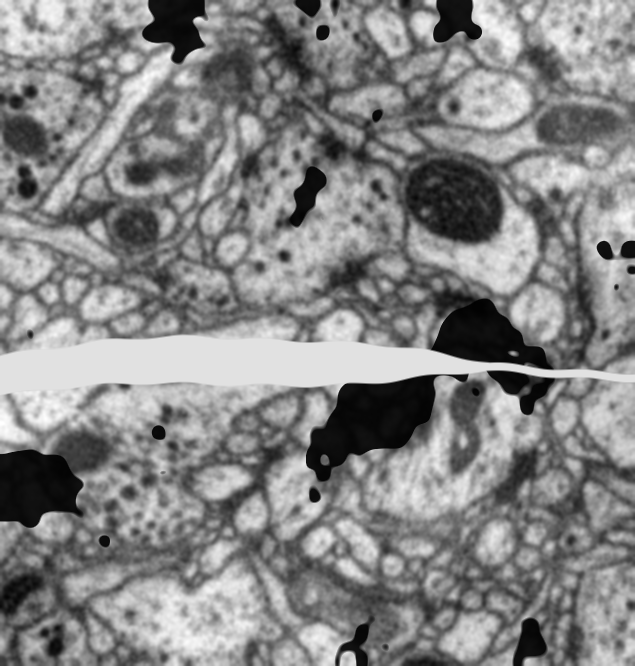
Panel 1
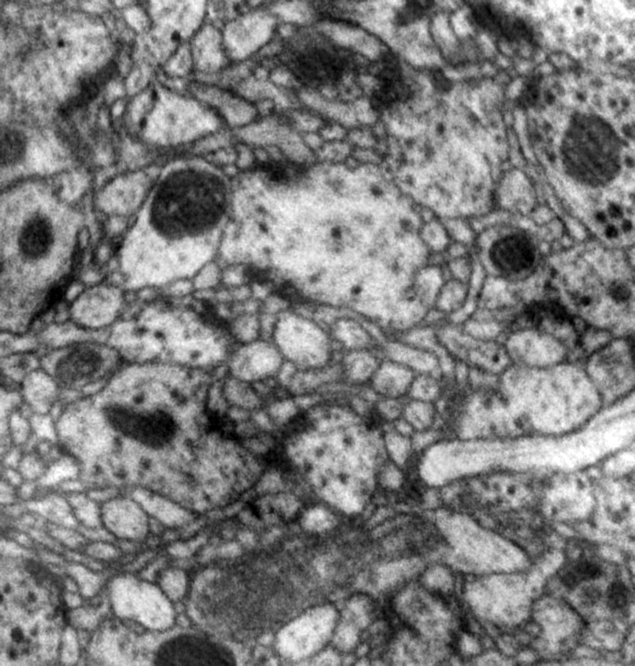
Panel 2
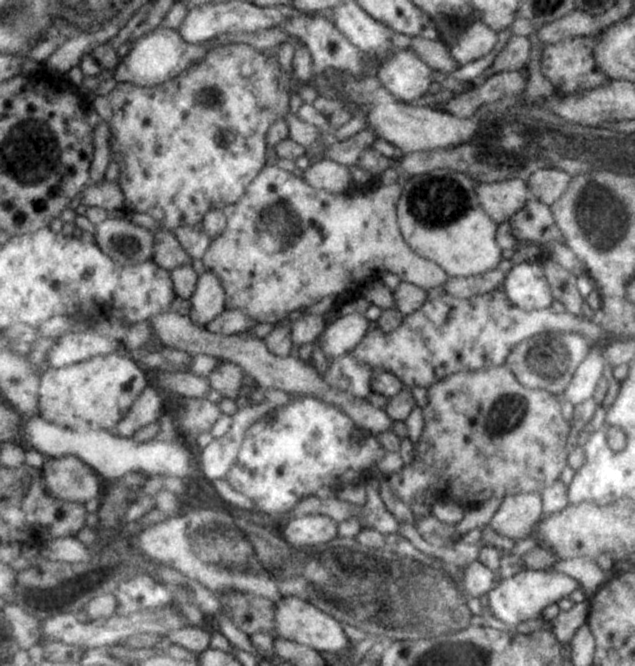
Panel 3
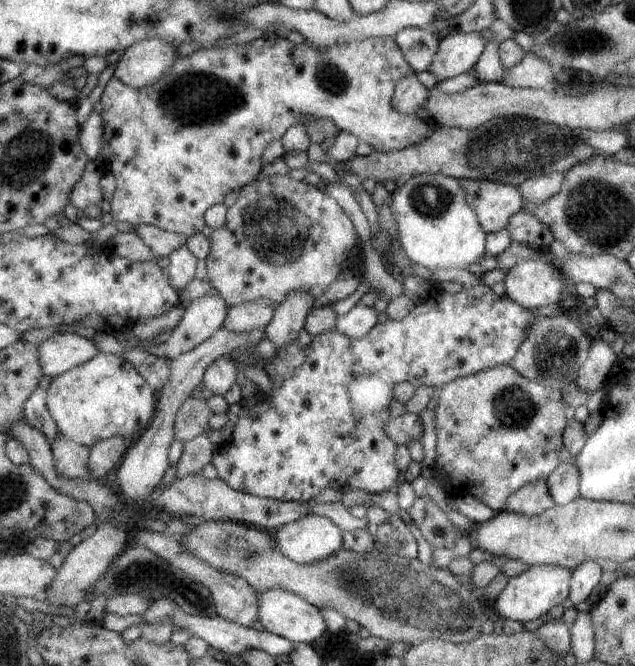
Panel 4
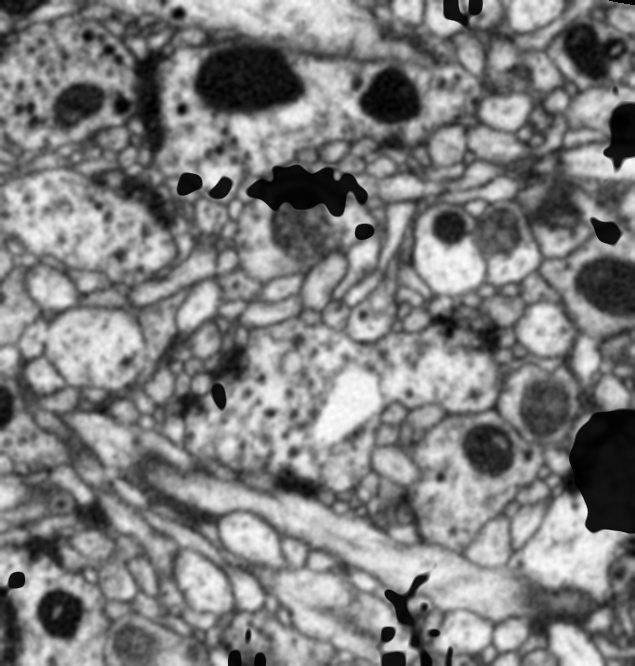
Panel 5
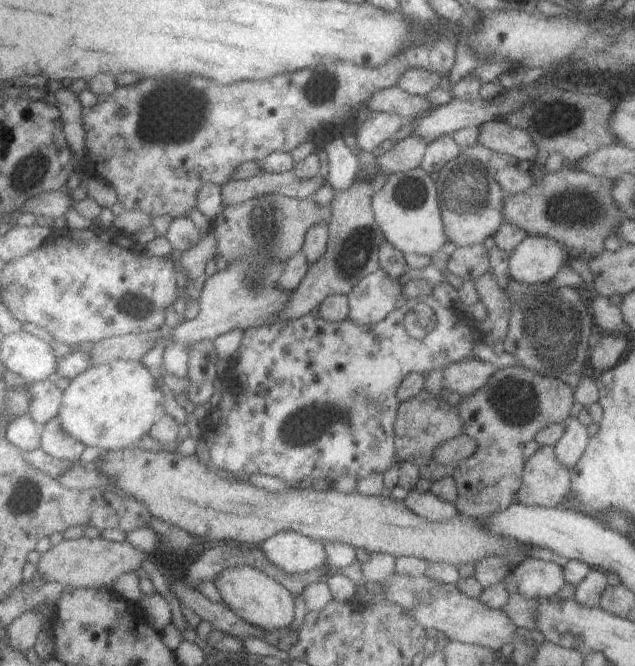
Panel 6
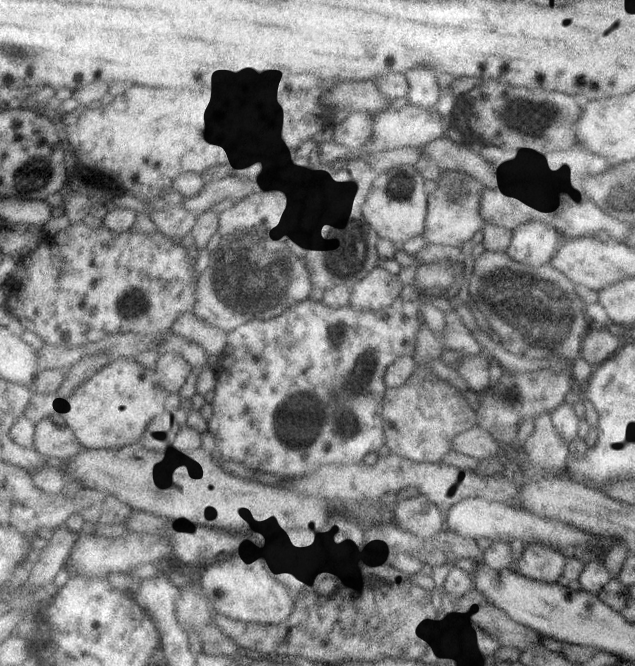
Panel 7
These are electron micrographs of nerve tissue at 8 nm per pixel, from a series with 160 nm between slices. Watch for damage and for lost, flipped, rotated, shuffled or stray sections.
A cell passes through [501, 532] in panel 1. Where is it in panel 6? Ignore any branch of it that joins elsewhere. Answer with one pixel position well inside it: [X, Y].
[544, 482]

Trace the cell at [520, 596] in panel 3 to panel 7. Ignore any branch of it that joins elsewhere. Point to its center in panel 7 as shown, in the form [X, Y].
[541, 563]

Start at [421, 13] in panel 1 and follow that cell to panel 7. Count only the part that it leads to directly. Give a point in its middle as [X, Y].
[354, 130]

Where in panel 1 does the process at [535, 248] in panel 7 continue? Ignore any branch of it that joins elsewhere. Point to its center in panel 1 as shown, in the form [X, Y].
[538, 315]

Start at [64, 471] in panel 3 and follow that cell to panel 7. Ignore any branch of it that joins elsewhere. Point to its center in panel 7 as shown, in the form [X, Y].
[55, 438]

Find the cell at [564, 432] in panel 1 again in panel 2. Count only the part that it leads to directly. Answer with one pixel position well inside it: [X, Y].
[39, 391]

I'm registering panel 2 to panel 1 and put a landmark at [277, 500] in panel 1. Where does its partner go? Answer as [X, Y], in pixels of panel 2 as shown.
[362, 474]

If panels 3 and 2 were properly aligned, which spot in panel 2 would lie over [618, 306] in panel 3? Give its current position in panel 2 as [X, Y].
[7, 319]

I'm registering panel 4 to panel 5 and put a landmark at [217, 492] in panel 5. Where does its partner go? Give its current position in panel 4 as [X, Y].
[261, 513]

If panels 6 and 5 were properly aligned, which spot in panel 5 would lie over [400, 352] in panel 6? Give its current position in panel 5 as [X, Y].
[392, 373]

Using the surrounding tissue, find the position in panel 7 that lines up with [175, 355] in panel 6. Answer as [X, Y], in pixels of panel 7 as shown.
[176, 351]

